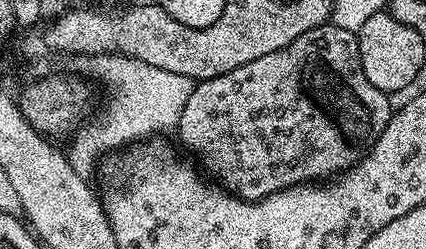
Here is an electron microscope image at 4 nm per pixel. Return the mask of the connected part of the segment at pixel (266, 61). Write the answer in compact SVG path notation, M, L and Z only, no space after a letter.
M330 23L317 27L313 31L305 31L297 39L281 51L269 51L269 55L261 55L261 59L253 59L253 63L241 63L241 67L233 67L233 71L225 71L225 75L217 75L213 79L205 79L194 86L184 110L179 115L177 132L179 137L191 149L204 149L211 153L215 160L215 169L223 176L222 184L228 193L241 197L245 201L259 201L282 189L288 189L291 185L301 185L310 182L312 179L319 179L322 173L335 175L345 169L350 169L356 161L360 160L361 154L370 149L387 126L393 112L392 98L382 93L369 79L365 79L365 71L361 67L361 51L359 50L359 38L354 33L345 31L341 27Z

